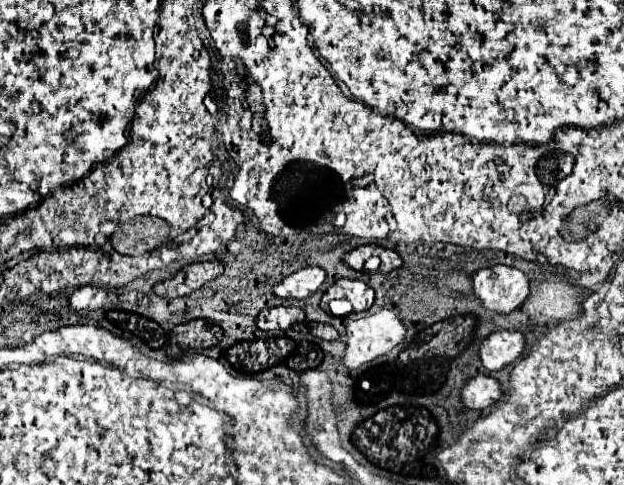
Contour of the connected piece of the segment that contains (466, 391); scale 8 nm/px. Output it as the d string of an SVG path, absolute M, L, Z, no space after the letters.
M484 374L470 378L460 390L460 402L470 410L486 410L502 398L500 384Z

